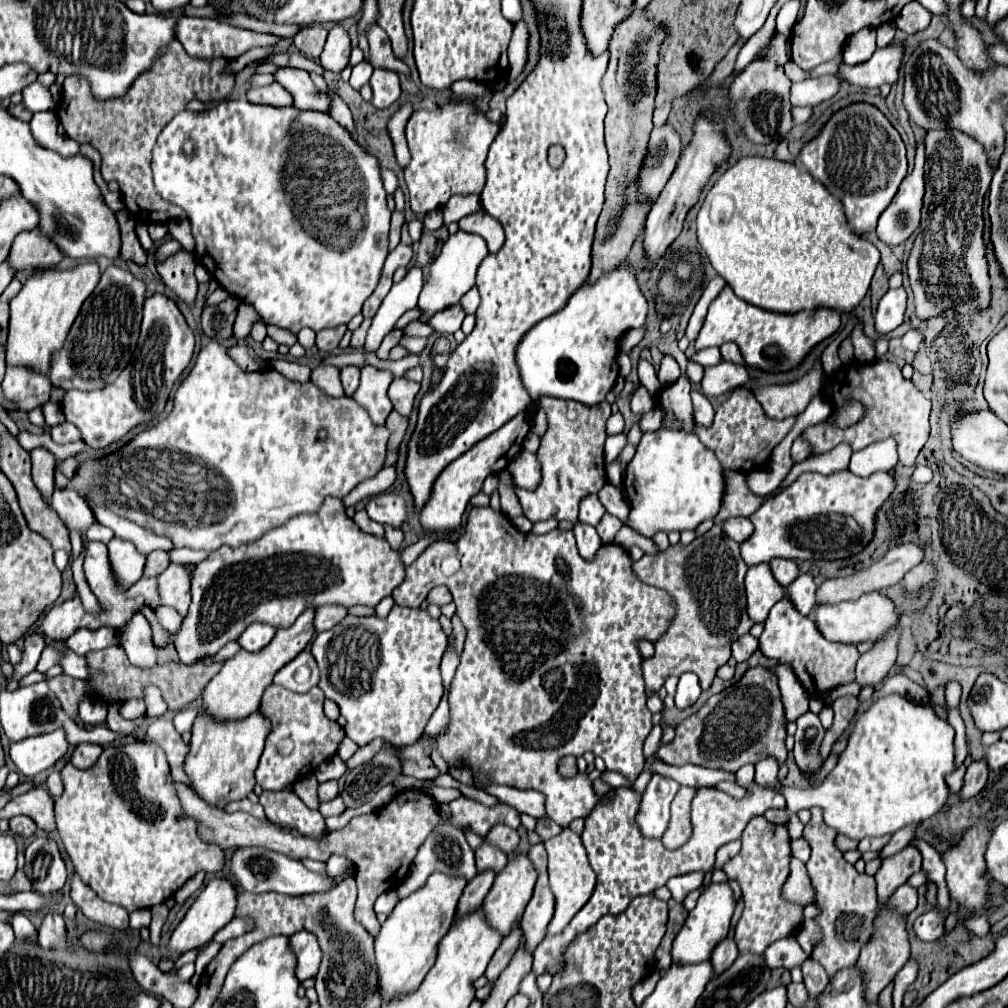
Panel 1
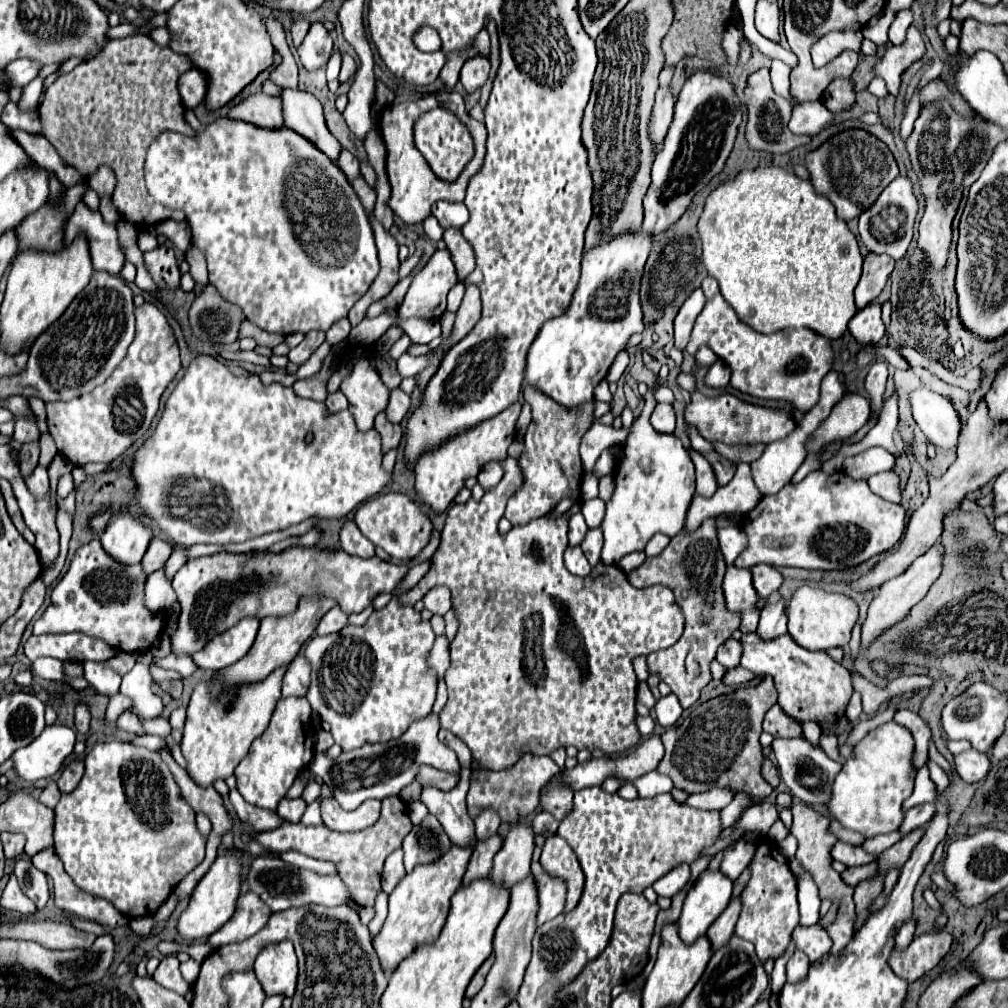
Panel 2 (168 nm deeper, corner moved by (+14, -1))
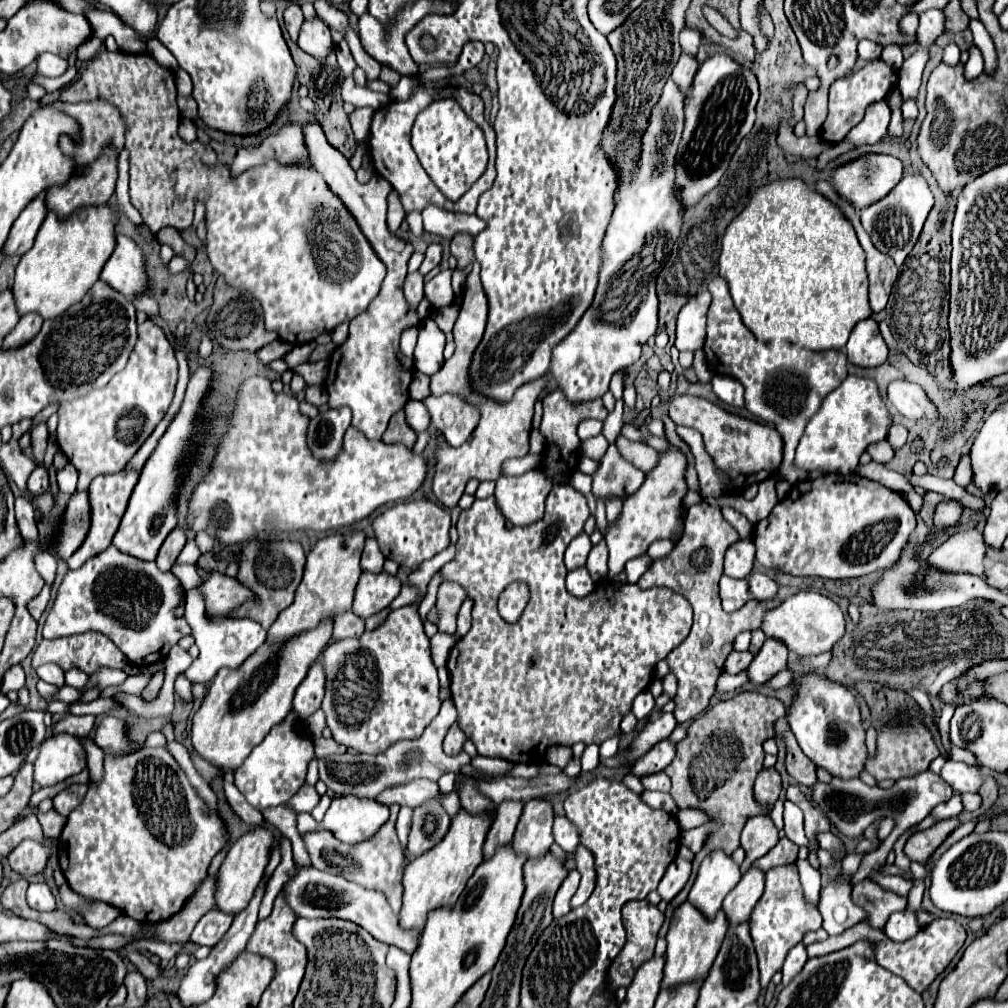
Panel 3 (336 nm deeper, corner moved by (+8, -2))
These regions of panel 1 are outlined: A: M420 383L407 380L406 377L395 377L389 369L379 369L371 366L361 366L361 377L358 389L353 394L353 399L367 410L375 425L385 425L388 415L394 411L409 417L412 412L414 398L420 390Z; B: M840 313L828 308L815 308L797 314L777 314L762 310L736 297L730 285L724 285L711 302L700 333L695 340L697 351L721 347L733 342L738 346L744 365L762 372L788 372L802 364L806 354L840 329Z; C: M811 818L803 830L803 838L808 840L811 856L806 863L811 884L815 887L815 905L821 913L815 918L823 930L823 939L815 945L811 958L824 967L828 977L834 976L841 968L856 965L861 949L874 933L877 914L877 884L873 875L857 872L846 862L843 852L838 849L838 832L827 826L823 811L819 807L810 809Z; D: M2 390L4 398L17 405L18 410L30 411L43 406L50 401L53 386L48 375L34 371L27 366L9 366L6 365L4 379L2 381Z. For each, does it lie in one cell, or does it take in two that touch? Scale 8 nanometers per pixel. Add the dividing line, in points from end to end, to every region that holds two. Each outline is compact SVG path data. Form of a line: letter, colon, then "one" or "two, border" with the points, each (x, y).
A: two, border (395, 377), (390, 382), (386, 392), (393, 408)
B: one
C: one
D: one

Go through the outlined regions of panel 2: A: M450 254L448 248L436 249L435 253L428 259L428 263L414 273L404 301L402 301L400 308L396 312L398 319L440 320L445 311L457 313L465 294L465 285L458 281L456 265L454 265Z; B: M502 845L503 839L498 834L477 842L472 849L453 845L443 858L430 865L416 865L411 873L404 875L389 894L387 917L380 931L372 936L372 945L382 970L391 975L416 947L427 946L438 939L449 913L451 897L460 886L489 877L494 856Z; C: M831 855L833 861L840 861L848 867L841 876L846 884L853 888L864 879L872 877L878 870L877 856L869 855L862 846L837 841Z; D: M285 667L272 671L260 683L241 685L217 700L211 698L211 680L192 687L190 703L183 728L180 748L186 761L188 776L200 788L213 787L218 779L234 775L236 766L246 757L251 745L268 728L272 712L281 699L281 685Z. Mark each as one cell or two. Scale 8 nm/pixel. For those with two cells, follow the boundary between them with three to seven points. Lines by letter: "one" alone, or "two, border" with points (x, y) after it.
A: two, border (458, 281), (447, 293), (447, 310)
B: two, border (472, 849), (465, 872), (461, 878), (463, 885)
C: two, border (876, 860), (862, 864), (848, 867)
D: one

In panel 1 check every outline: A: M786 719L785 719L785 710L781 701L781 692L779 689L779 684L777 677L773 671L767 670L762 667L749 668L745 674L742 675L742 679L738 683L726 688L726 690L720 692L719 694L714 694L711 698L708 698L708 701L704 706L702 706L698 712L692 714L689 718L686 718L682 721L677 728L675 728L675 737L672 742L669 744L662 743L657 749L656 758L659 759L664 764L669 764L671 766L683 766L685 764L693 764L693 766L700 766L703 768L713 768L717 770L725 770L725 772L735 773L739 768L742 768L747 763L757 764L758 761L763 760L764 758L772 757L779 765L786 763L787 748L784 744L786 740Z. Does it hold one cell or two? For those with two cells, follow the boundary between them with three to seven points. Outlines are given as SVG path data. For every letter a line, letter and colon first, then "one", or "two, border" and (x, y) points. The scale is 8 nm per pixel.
A: one

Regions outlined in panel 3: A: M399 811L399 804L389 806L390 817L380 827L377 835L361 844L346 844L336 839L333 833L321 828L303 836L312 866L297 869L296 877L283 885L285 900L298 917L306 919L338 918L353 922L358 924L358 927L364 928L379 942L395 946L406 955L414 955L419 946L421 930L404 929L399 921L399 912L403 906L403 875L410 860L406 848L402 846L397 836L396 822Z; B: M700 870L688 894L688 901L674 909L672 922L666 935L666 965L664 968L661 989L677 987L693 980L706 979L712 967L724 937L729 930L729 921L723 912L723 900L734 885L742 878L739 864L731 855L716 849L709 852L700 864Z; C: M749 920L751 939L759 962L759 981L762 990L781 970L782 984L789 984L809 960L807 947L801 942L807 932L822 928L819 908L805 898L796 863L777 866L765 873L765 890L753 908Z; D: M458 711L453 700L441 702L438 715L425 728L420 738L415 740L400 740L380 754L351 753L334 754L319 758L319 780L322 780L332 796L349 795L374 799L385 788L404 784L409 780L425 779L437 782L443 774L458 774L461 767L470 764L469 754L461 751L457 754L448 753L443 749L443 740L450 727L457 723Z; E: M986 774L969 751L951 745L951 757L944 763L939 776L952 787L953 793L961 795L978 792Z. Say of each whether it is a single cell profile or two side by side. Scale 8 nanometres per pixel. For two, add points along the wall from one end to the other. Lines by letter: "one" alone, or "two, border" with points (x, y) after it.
A: two, border (311, 866), (341, 875), (368, 888), (379, 889), (385, 895), (388, 905), (398, 915)
B: two, border (688, 901), (708, 917), (713, 917), (721, 908)
C: two, border (800, 941), (786, 953), (781, 969)
D: one
E: two, border (949, 758), (970, 766), (977, 766)

